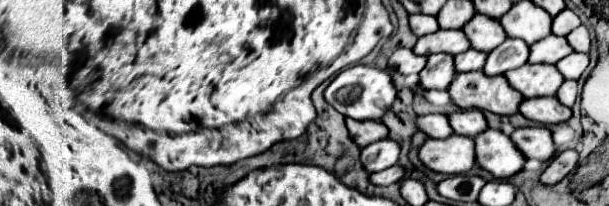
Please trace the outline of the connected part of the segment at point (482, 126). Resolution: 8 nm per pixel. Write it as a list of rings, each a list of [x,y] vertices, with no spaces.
[[[465,109],[449,115],[449,123],[453,125],[453,131],[457,135],[467,135],[467,137],[477,137],[483,133],[489,125],[485,115],[479,109]]]

